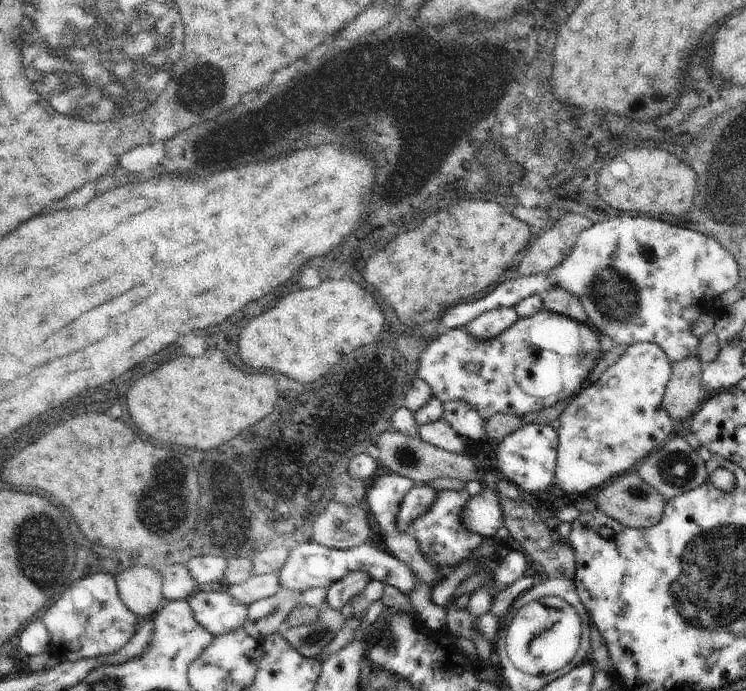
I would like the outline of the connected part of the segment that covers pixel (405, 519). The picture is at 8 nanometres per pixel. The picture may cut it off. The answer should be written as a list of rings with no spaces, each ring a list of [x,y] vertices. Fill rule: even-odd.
[[[413,484],[413,488],[405,494],[405,498],[401,500],[401,506],[397,510],[397,530],[403,534],[407,532],[407,528],[413,524],[413,520],[417,520],[419,516],[427,514],[427,510],[431,508],[431,504],[437,498],[437,490],[433,490],[427,484]]]

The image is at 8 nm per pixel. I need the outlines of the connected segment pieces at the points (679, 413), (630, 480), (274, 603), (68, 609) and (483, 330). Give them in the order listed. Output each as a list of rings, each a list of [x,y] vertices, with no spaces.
[[[687,356],[681,362],[671,364],[671,378],[663,392],[663,408],[671,420],[687,420],[691,418],[699,406],[705,402],[701,380],[701,362],[699,358]]]
[[[635,470],[605,482],[599,490],[595,490],[595,494],[591,494],[591,500],[595,500],[599,512],[615,518],[625,528],[637,528],[637,530],[653,528],[661,520],[665,508],[665,498],[653,486],[649,486]]]
[[[311,588],[305,592],[293,592],[293,590],[279,590],[277,594],[257,600],[251,606],[247,606],[247,620],[243,624],[243,630],[263,640],[279,630],[279,624],[285,622],[285,618],[299,606],[309,608],[321,608],[321,604],[327,600],[325,588]]]
[[[91,574],[83,576],[75,584],[71,584],[59,600],[43,612],[39,618],[49,632],[51,646],[47,654],[57,662],[81,662],[97,656],[111,656],[133,638],[137,632],[137,614],[133,614],[119,598],[117,582],[111,574]]]
[[[497,308],[491,312],[481,314],[473,322],[469,322],[463,330],[467,330],[475,340],[487,342],[503,334],[507,328],[511,328],[519,320],[515,308]]]

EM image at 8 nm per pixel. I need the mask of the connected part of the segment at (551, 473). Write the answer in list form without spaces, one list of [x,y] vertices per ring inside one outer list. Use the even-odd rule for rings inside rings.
[[[525,422],[513,434],[509,434],[501,442],[497,442],[493,470],[497,472],[499,480],[507,480],[509,484],[515,484],[519,490],[525,490],[529,494],[543,492],[555,480],[557,444],[559,444],[559,436],[551,426]]]

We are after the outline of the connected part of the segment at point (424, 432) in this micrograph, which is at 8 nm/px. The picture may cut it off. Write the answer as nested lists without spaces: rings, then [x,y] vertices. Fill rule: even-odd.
[[[443,418],[417,428],[417,434],[423,442],[433,444],[441,450],[447,450],[447,452],[453,452],[453,454],[465,454],[465,442],[455,432],[455,428],[449,426]]]

